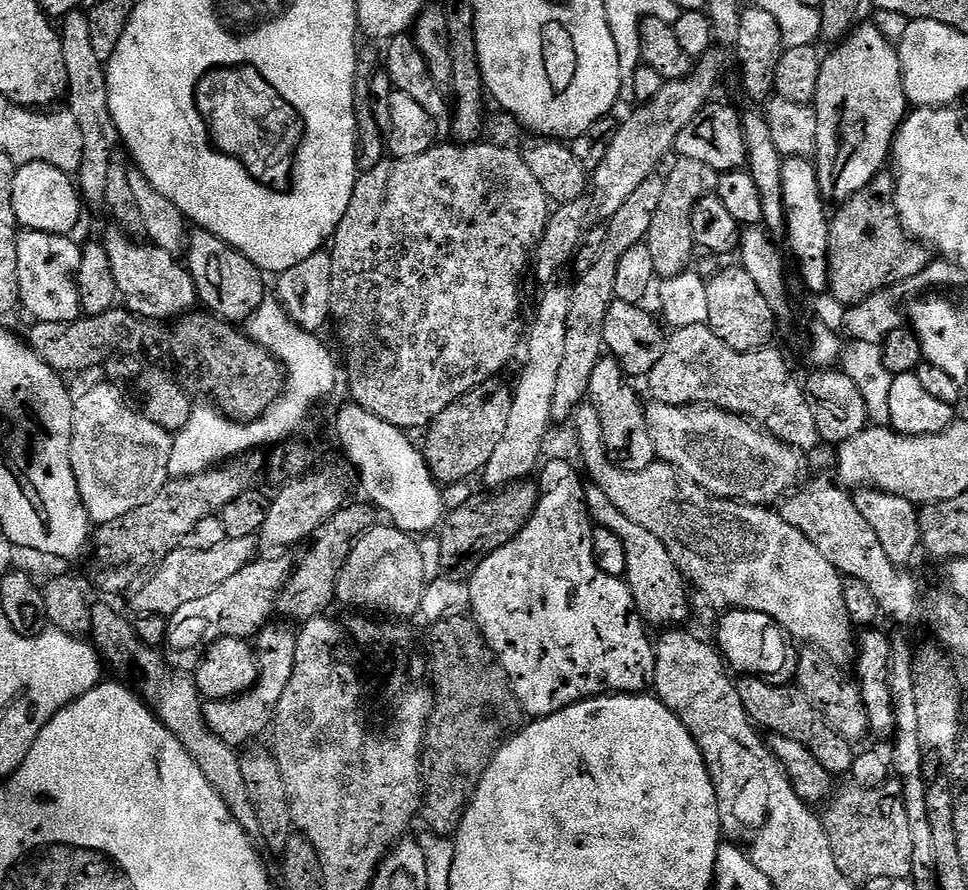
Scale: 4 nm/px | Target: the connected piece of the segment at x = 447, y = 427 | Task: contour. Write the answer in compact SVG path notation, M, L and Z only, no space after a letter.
M504 378L487 380L450 402L450 406L432 420L423 433L422 451L437 484L463 485L464 480L483 473L486 462L490 462L490 454L494 454L494 446L498 446L502 438L502 430L506 430L513 391L513 385L507 384Z

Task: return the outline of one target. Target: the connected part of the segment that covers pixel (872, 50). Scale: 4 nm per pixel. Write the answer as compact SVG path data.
M857 27L847 38L839 41L832 53L825 55L820 61L818 74L818 90L814 107L818 118L818 142L814 163L820 193L825 201L839 206L849 200L858 190L866 187L874 177L885 171L892 151L892 142L896 131L904 123L904 117L910 111L910 105L904 93L902 70L900 69L900 54L897 45L886 39L879 28Z

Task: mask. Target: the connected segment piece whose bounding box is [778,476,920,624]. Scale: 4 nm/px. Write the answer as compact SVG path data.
M820 476L805 488L797 487L779 505L780 516L790 522L794 530L802 530L802 534L806 534L822 553L822 558L840 571L841 577L861 580L874 593L874 598L878 598L878 606L885 617L889 616L900 624L914 623L920 616L919 582L904 572L908 570L902 570L901 565L890 562L886 550L882 550L882 542L878 542L878 534L870 530L870 522L866 522L858 506L854 506L853 493L832 480Z

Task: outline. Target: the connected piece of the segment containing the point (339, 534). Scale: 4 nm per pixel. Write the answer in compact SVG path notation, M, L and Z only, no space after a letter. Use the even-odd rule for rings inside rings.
M349 503L347 506L341 506L333 516L328 516L326 522L322 522L320 529L310 537L311 543L307 545L309 548L305 550L301 560L295 561L292 575L288 577L288 581L280 592L278 612L289 616L284 618L289 621L303 622L327 613L328 607L334 604L340 568L346 562L357 536L362 535L377 523L377 509L371 503L363 503L352 505Z

